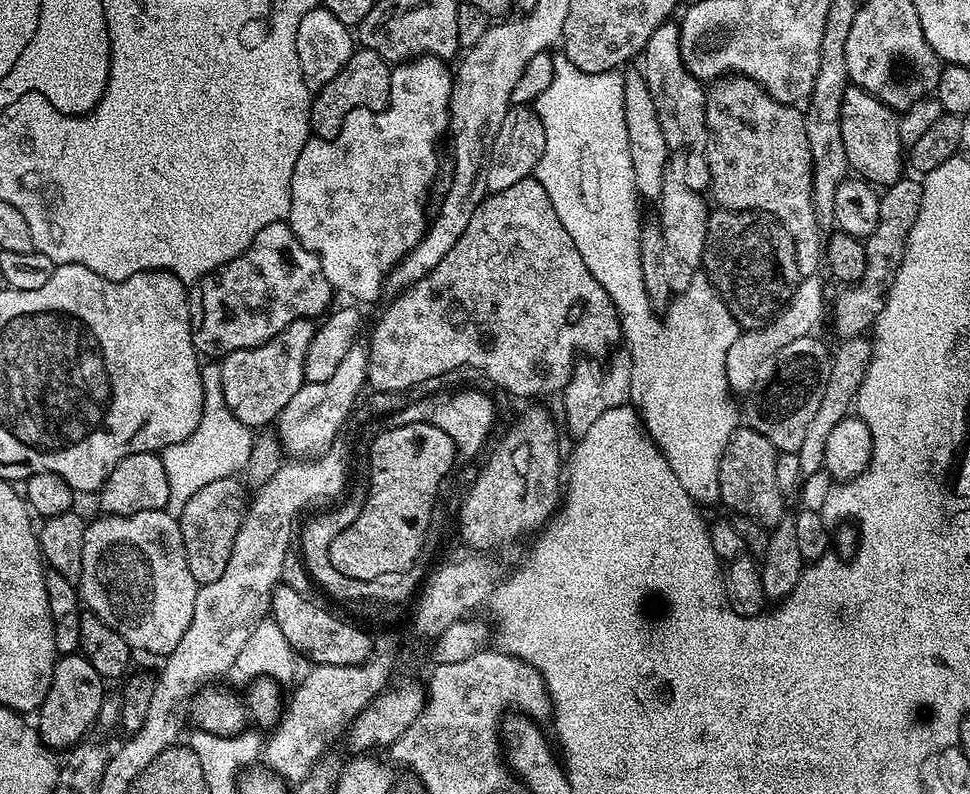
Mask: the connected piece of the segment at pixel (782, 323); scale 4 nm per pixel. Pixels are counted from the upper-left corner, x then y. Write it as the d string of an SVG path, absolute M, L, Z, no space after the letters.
M819 275L805 276L797 284L790 302L778 316L773 316L766 324L758 328L741 331L738 338L734 338L734 346L730 346L730 354L726 356L726 378L728 387L733 393L747 394L760 383L762 373L776 359L781 350L790 346L790 342L798 342L798 338L813 335L816 323L825 319L824 284Z

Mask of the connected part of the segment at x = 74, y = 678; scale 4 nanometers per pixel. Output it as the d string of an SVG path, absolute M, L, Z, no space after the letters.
M82 654L60 656L57 659L52 677L50 678L50 690L46 690L46 698L40 703L38 717L38 731L40 741L50 750L56 748L71 749L81 743L84 736L100 719L100 707L106 699L106 681L103 676L90 666L90 662Z

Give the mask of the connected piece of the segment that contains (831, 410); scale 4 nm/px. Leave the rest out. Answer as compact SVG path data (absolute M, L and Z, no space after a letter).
M867 335L849 336L839 341L840 345L832 352L832 365L830 366L830 378L826 378L826 390L822 394L822 402L806 426L806 435L802 446L796 452L798 466L802 468L805 478L811 478L815 472L825 471L824 459L826 458L826 444L834 426L842 422L844 417L853 411L856 395L862 386L862 378L866 378L866 370L872 361L872 341Z

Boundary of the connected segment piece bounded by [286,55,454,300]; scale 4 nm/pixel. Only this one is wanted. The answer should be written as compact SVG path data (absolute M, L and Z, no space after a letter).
M418 56L411 60L397 63L392 68L392 97L386 108L380 112L372 112L368 108L359 108L350 114L346 114L346 122L342 122L342 130L333 140L322 140L319 138L310 138L306 146L302 146L302 154L298 154L298 166L294 166L294 178L292 179L292 201L288 211L286 223L294 230L298 242L306 246L322 262L322 274L330 281L333 289L337 293L345 292L348 296L353 296L356 300L376 300L386 288L388 275L392 269L399 264L400 259L424 236L430 223L429 217L424 217L424 199L428 196L428 191L432 188L432 183L436 180L436 175L440 172L440 152L436 147L440 144L440 139L445 139L446 133L450 128L450 113L448 107L452 101L452 85L454 81L454 72L450 67L447 68L445 61L438 56Z

